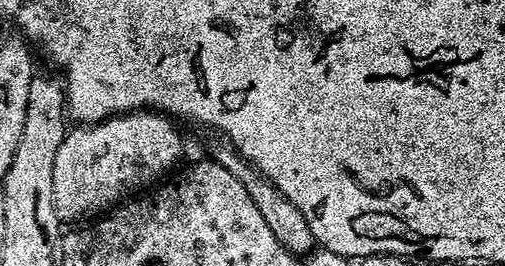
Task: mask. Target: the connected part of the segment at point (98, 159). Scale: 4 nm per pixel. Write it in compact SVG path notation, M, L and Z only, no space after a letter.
M132 112L68 129L61 148L57 148L57 160L53 160L53 204L60 223L79 222L82 218L94 219L122 203L128 196L158 183L166 170L174 171L183 154L183 138L174 124L170 117L159 112Z

